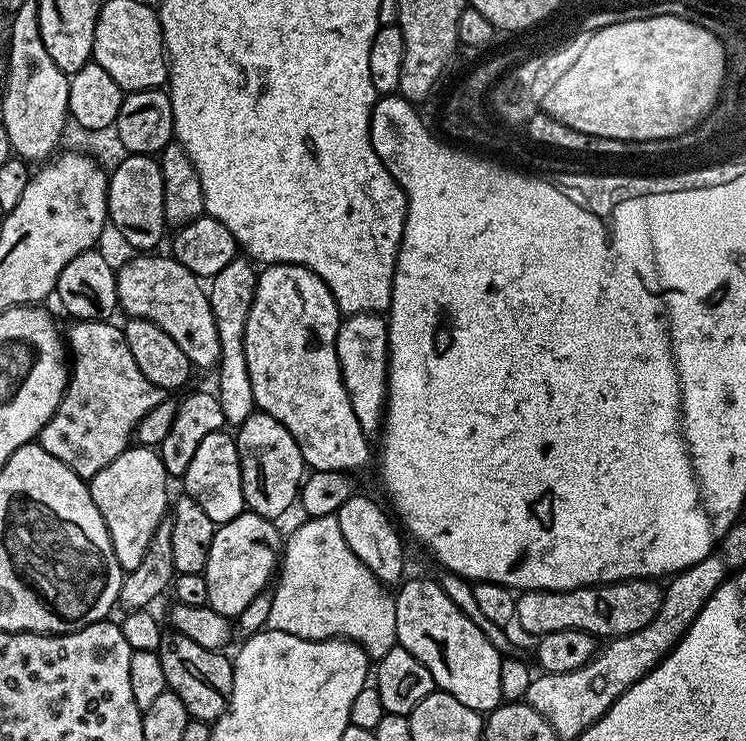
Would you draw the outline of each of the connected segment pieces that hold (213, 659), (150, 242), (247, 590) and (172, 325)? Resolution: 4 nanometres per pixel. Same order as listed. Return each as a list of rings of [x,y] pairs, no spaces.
[[[175,630],[161,635],[158,653],[167,687],[182,698],[182,706],[186,706],[189,717],[215,722],[228,708],[232,697],[232,660],[224,657],[223,651],[198,646],[198,642]]]
[[[128,154],[125,160],[108,176],[108,218],[111,227],[120,231],[120,236],[132,250],[156,250],[164,236],[164,191],[162,190],[162,170],[159,159],[148,154]]]
[[[245,510],[238,518],[217,527],[214,542],[210,542],[210,554],[206,558],[206,566],[202,573],[206,578],[207,607],[213,608],[223,616],[235,618],[242,614],[242,610],[246,610],[246,606],[250,606],[250,602],[254,602],[254,598],[258,598],[260,592],[269,587],[282,560],[282,536],[280,540],[280,532],[276,526],[265,516]]]
[[[136,254],[133,260],[119,265],[116,273],[119,307],[125,308],[129,317],[149,320],[166,330],[197,369],[215,369],[220,363],[220,343],[205,285],[171,255],[156,255],[160,254]]]

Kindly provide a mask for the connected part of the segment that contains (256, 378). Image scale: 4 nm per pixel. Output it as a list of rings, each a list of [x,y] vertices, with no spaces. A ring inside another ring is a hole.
[[[270,264],[259,273],[256,282],[256,293],[254,302],[250,306],[250,318],[246,318],[246,334],[244,335],[244,345],[246,346],[246,368],[250,370],[250,384],[254,386],[254,402],[259,411],[270,414],[290,430],[294,442],[298,442],[298,450],[302,454],[305,465],[311,471],[340,471],[343,474],[355,473],[355,468],[364,468],[368,464],[368,459],[373,459],[374,452],[368,449],[369,437],[358,426],[358,418],[354,418],[354,406],[350,406],[350,394],[346,394],[346,386],[342,378],[342,370],[338,362],[336,353],[336,335],[342,323],[342,313],[326,282],[318,274],[314,274],[309,268],[303,268],[297,264]]]

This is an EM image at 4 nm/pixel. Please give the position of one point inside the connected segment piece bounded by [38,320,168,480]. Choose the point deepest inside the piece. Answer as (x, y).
(107, 395)

